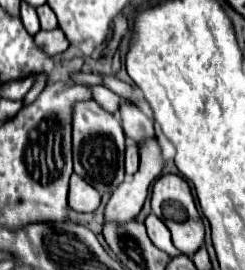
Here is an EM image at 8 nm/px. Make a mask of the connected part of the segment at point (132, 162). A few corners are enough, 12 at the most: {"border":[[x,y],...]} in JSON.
{"border":[[131,141],[125,151],[125,173],[139,169],[137,145]]}

